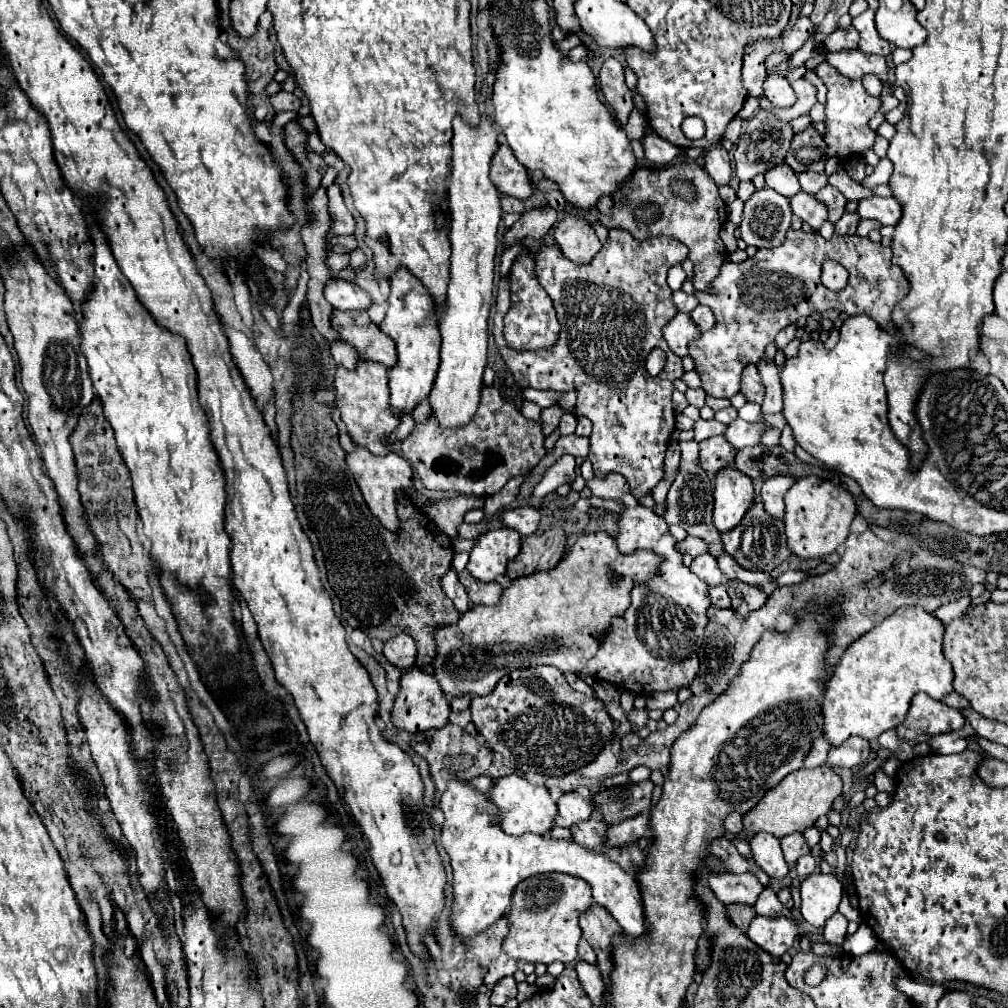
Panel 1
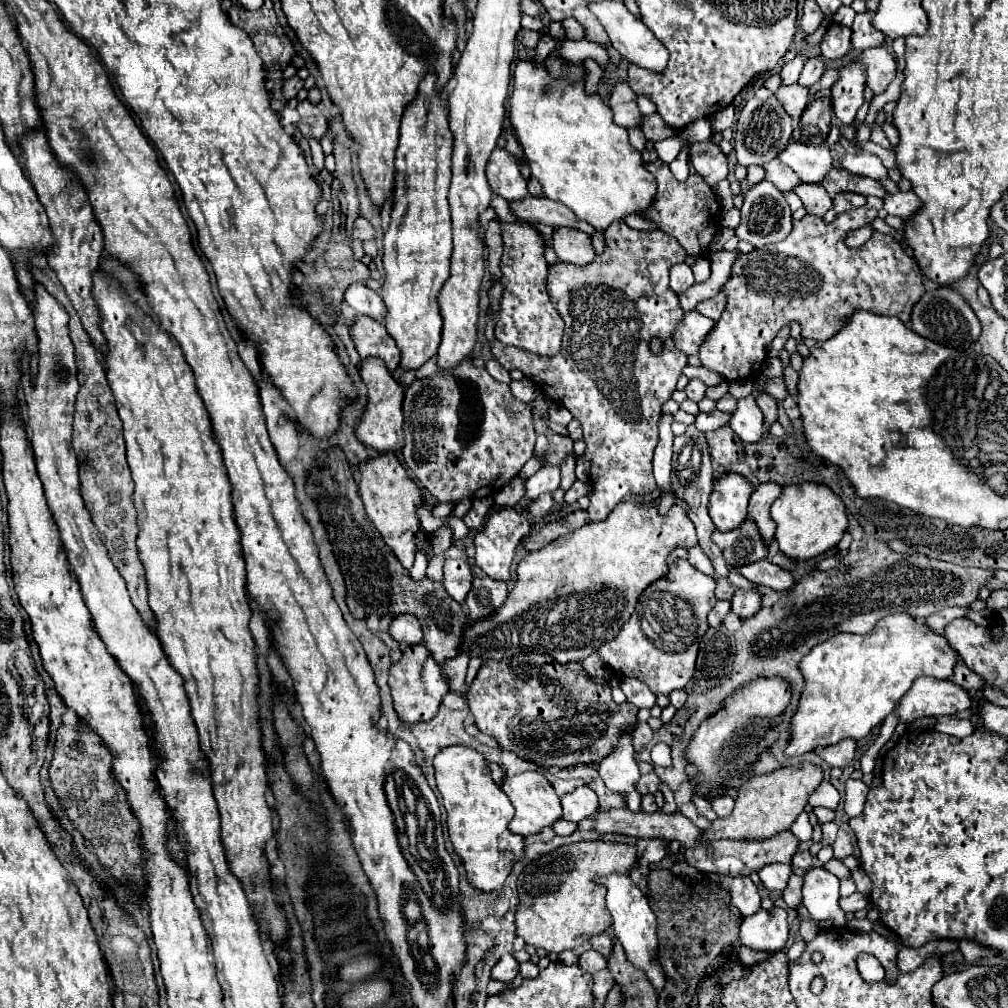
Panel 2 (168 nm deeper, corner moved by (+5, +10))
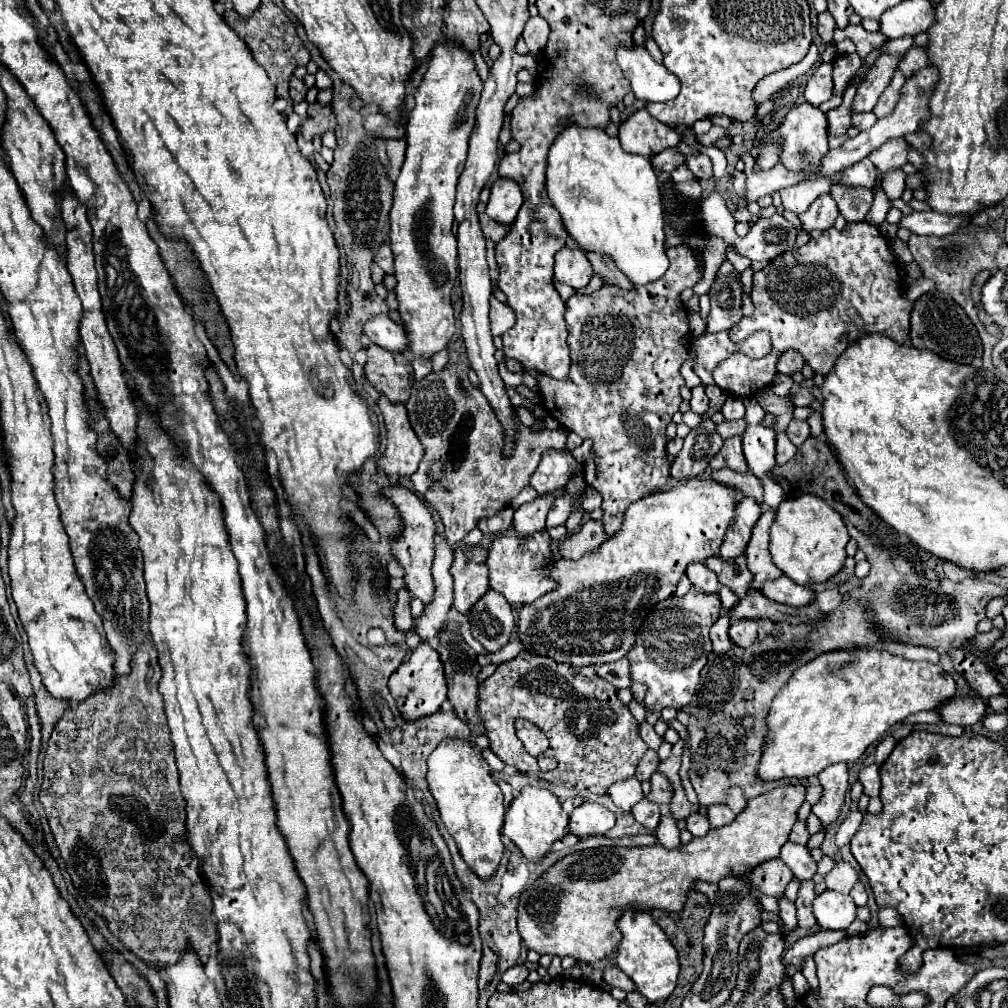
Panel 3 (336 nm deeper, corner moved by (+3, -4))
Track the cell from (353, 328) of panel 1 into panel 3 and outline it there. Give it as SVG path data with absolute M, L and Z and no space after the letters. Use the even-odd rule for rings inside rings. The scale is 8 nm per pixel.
M370 344L366 348L366 356L368 356L368 362L364 366L366 380L390 402L404 404L414 384L412 380L414 370L406 354L388 352L378 344Z

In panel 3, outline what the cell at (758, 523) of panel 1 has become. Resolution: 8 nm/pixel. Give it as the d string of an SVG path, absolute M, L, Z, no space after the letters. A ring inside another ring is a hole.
M746 554L736 556L736 558L720 558L720 556L710 556L706 560L706 566L716 572L718 580L732 588L738 596L744 596L744 592L752 584L752 572L746 566Z

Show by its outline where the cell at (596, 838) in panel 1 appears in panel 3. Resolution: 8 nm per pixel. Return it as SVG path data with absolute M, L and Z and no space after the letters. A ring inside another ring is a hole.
M776 858L776 860L766 860L764 864L758 864L754 870L736 878L744 878L754 890L778 898L784 894L786 884L792 880L792 870L780 858Z

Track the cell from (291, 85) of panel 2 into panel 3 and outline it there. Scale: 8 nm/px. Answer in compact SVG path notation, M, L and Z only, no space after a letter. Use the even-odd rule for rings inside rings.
M292 76L292 80L290 80L290 98L298 104L306 98L306 92L308 92L308 88L304 86L304 82L298 80L296 76Z

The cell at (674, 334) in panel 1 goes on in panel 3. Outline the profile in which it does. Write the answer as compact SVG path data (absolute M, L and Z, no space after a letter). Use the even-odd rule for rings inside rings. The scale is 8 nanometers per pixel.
M704 332L700 336L694 336L690 346L694 352L694 372L704 384L712 384L712 368L716 368L720 360L728 358L728 354L736 350L728 338L728 332Z

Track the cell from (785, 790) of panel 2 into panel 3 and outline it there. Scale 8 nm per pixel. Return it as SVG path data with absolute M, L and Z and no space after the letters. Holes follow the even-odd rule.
M802 784L778 786L766 794L748 800L748 806L736 816L732 824L714 828L702 838L692 838L692 842L682 848L666 850L660 844L644 848L594 848L594 850L574 852L558 860L520 896L518 932L524 944L530 950L536 950L538 954L548 954L558 958L572 956L578 964L592 964L596 960L606 958L616 950L616 944L620 942L616 918L620 916L622 910L626 908L638 908L638 910L662 908L668 912L680 910L686 900L686 892L692 888L694 880L718 882L730 874L744 874L752 870L756 864L776 858L782 846L788 842L792 826L798 820L798 810L804 802L804 796L806 796L806 786Z

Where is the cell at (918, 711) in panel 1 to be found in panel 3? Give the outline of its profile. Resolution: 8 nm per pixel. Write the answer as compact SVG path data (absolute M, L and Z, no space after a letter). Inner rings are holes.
M964 696L964 698L950 698L938 706L938 714L942 722L956 724L962 728L974 726L978 720L984 718L986 704L978 696Z

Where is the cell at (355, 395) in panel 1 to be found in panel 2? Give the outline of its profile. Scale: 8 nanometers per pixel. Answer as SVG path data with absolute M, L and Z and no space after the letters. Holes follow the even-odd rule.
M378 358L362 360L360 376L362 376L364 384L368 386L370 404L368 404L366 412L362 414L362 422L356 430L358 440L362 440L366 446L374 448L378 454L400 452L402 442L404 442L404 434L402 434L402 398L404 398L404 390L400 388L396 378L390 374L386 364Z

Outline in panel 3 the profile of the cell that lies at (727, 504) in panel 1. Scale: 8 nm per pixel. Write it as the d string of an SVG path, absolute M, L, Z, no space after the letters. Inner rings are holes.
M742 498L740 502L736 502L734 520L732 520L732 524L724 536L724 542L720 546L722 558L736 558L746 550L752 528L756 524L756 520L760 518L760 514L762 514L762 510L752 498Z

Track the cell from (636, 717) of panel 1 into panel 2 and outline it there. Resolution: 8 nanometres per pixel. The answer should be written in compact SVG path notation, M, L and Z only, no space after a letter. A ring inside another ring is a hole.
M622 678L620 688L626 694L626 700L630 704L634 704L636 708L650 710L652 706L656 706L656 694L650 692L650 688L644 682L640 682L638 678Z

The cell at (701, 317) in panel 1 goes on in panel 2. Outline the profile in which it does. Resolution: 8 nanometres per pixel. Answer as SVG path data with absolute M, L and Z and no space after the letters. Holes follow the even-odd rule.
M718 292L714 298L700 302L696 310L698 310L700 314L712 318L712 320L718 320L724 308L726 308L726 294L724 294L724 292Z

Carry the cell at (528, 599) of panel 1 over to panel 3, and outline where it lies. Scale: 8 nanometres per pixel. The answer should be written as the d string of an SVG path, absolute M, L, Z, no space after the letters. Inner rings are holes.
M692 478L678 482L666 492L656 492L630 504L620 530L610 536L598 550L586 552L580 560L558 560L544 566L544 574L558 586L536 602L524 604L524 608L518 610L516 634L524 644L524 650L544 654L554 662L570 664L572 668L616 662L626 656L636 640L636 632L642 624L642 614L646 618L654 604L676 594L676 584L690 562L704 562L708 556L718 554L728 524L734 518L736 500L738 492L732 488L716 480Z

